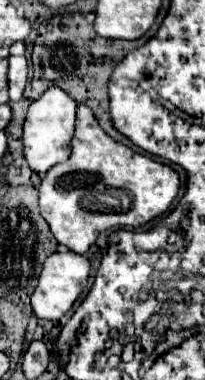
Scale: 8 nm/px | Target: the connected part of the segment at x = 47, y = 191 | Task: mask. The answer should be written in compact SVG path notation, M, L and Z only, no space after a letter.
M80 104L76 112L76 130L74 130L72 144L70 144L70 158L62 164L52 166L42 176L38 206L40 206L40 214L48 222L58 244L64 244L68 250L76 254L84 254L96 242L100 232L108 228L124 228L124 226L138 228L154 220L156 216L164 214L170 208L172 200L176 198L178 188L180 188L178 174L170 166L156 162L150 156L138 154L120 142L114 142L98 126L98 120L90 112L90 108Z

